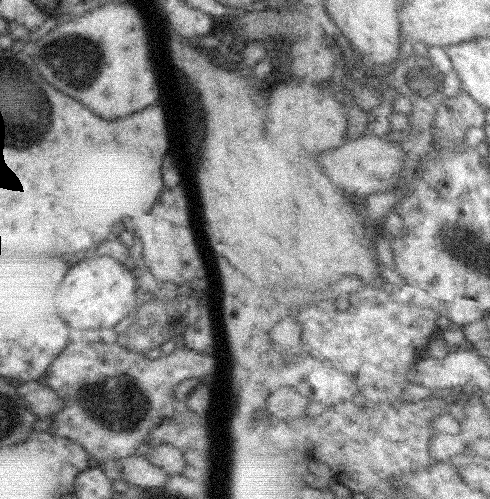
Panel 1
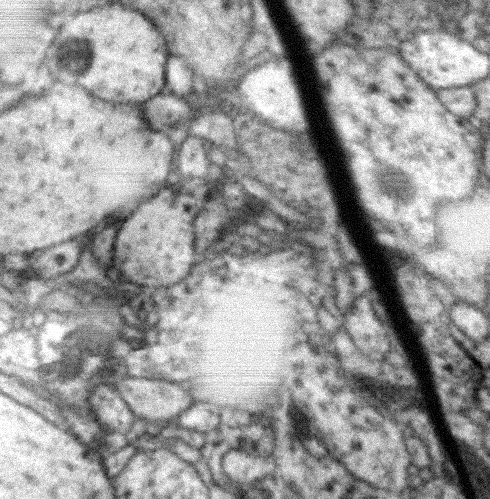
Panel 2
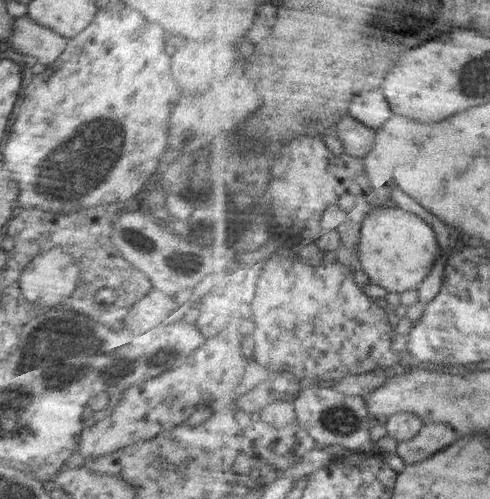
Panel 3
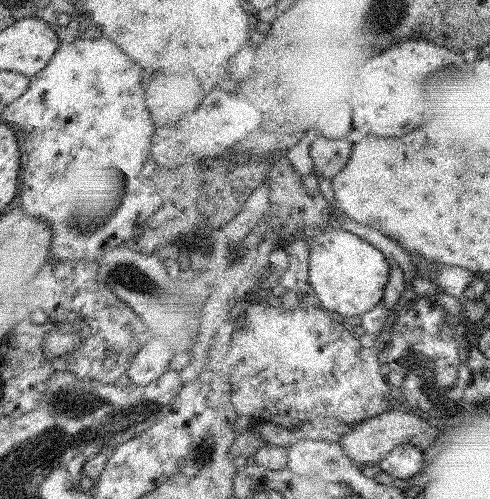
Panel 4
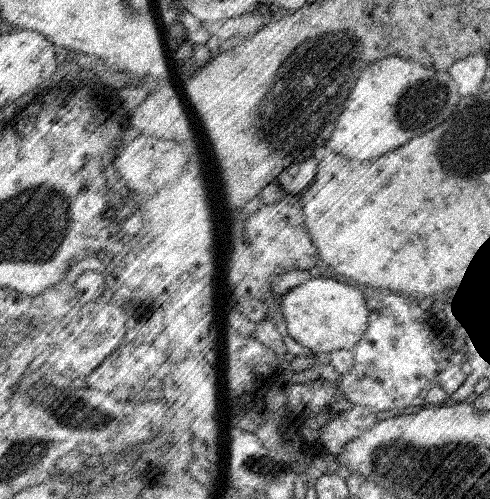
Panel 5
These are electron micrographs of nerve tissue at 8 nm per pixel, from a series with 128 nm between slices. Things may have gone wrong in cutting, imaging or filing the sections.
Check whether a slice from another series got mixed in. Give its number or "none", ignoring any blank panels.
none

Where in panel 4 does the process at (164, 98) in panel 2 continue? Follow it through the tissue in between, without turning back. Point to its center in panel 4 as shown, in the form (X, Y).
(331, 157)

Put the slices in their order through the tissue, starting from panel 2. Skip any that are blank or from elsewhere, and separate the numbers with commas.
2, 4, 3, 5, 1

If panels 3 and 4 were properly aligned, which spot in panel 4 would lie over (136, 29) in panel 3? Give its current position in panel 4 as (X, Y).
(102, 63)

